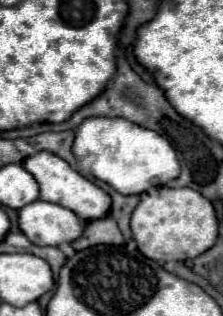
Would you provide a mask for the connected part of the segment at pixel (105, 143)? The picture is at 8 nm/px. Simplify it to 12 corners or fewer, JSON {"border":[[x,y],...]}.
{"border":[[124,117],[74,129],[76,159],[122,195],[180,175],[172,143]]}

